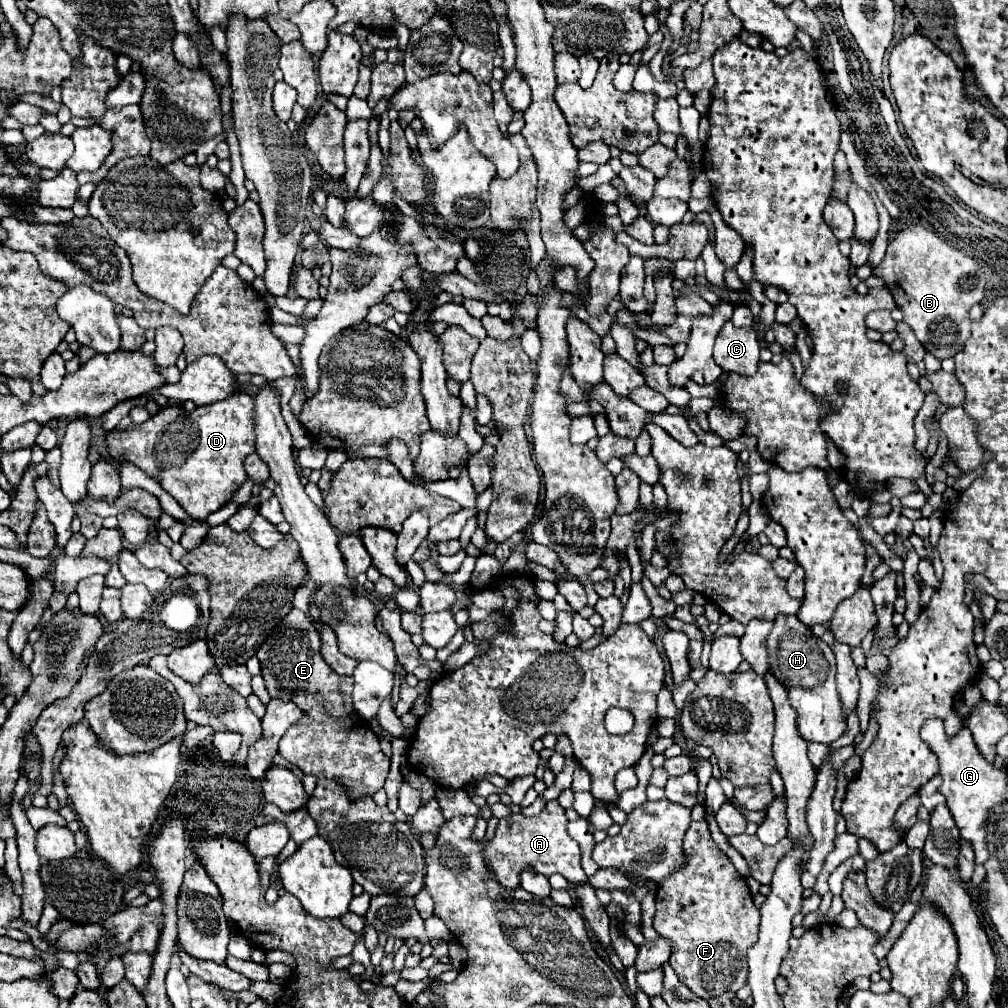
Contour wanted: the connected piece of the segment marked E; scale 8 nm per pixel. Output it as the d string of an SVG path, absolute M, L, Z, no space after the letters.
M293 607L281 619L277 631L279 633L271 633L257 651L265 687L271 697L293 701L307 717L307 721L295 723L281 737L279 755L305 775L335 779L347 789L351 801L375 795L389 773L389 759L383 755L379 737L369 723L353 709L353 677L341 677L325 663L321 655L321 635L307 613Z

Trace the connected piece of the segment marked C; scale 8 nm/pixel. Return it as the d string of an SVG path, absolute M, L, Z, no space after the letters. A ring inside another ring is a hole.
M731 321L723 325L713 347L715 363L729 373L753 375L759 363L759 341L751 327L739 329Z

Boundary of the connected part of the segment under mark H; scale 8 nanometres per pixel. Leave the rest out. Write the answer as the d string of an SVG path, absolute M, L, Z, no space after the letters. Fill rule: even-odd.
M789 615L775 619L773 631L767 637L767 649L771 673L783 685L787 685L791 705L799 715L799 735L803 735L805 741L817 741L825 745L839 739L845 733L847 723L835 687L835 657L831 647L825 645L821 639L813 637L811 629L803 627L803 623L799 623L797 617Z

